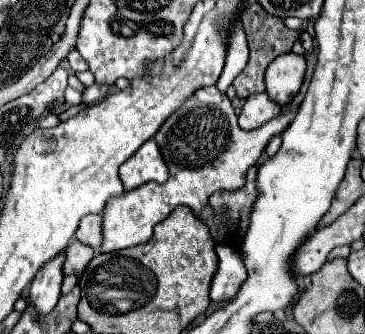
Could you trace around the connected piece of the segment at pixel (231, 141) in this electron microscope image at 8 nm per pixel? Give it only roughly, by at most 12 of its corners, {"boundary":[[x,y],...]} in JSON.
{"boundary":[[216,87],[154,141],[168,181],[108,201],[100,253],[146,243],[178,205],[236,191],[298,107],[238,127]]}

